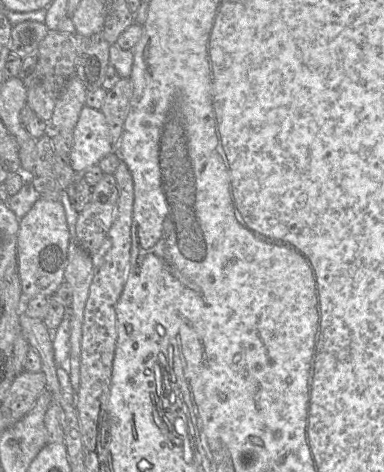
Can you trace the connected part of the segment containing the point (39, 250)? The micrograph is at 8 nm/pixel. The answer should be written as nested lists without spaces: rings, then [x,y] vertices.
[[[38,199],[29,212],[19,220],[17,236],[17,271],[22,290],[22,301],[32,297],[54,295],[65,281],[70,233],[65,211],[60,201]]]

